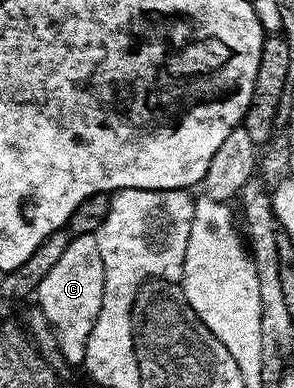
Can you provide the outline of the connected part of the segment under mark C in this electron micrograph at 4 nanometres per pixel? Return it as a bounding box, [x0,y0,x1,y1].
[34,235,104,364]

